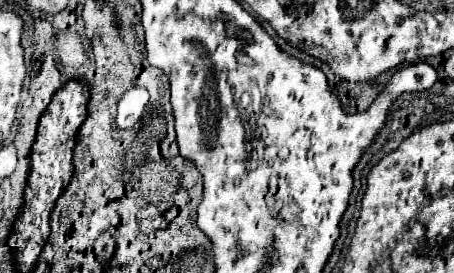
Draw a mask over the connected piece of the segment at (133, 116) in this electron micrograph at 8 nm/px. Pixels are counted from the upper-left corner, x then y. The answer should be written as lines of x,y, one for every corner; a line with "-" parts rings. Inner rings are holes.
126,91
118,103
118,117
116,117
118,127
120,129
132,129
146,113
146,103
148,103
146,91
138,91
138,105
128,105
128,91

